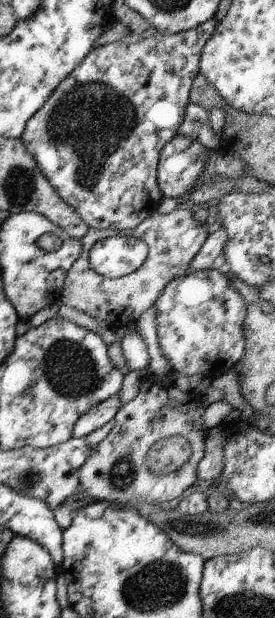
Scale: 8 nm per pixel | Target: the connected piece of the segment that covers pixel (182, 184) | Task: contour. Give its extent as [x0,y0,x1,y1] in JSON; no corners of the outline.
[157,134,208,198]

